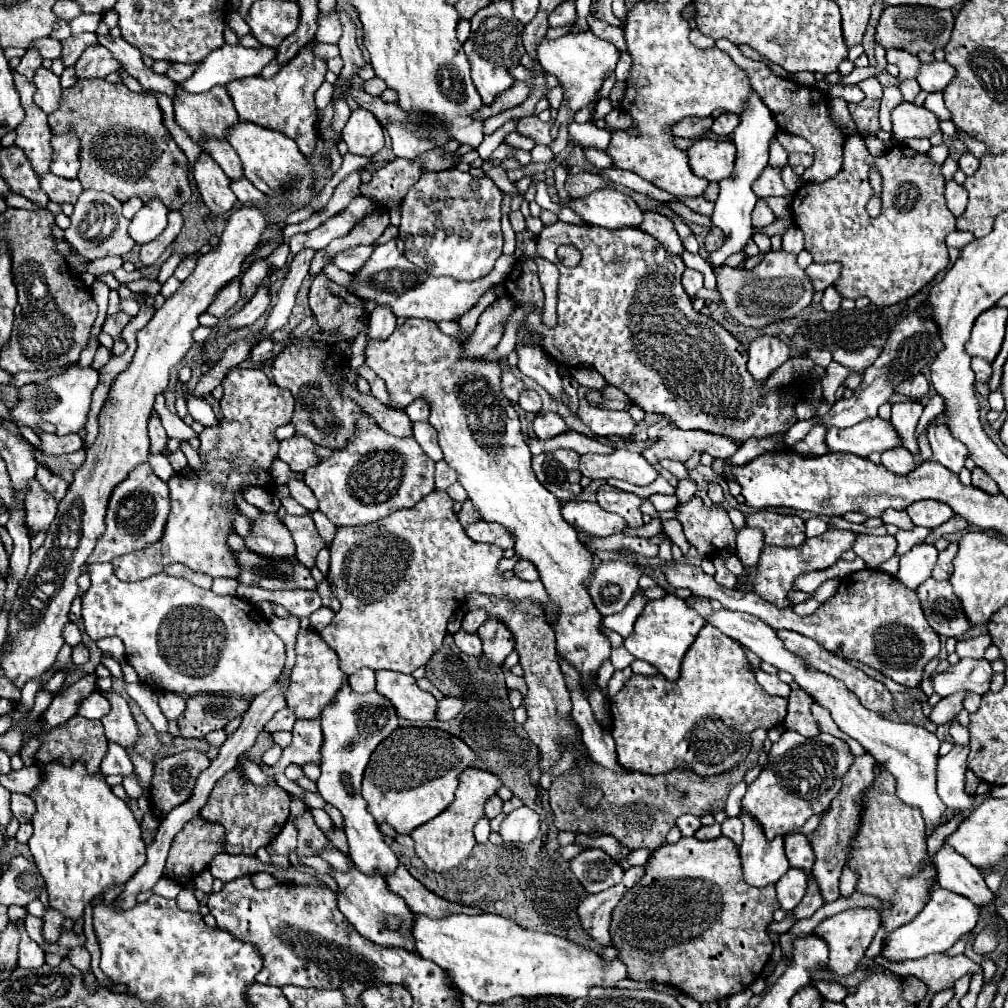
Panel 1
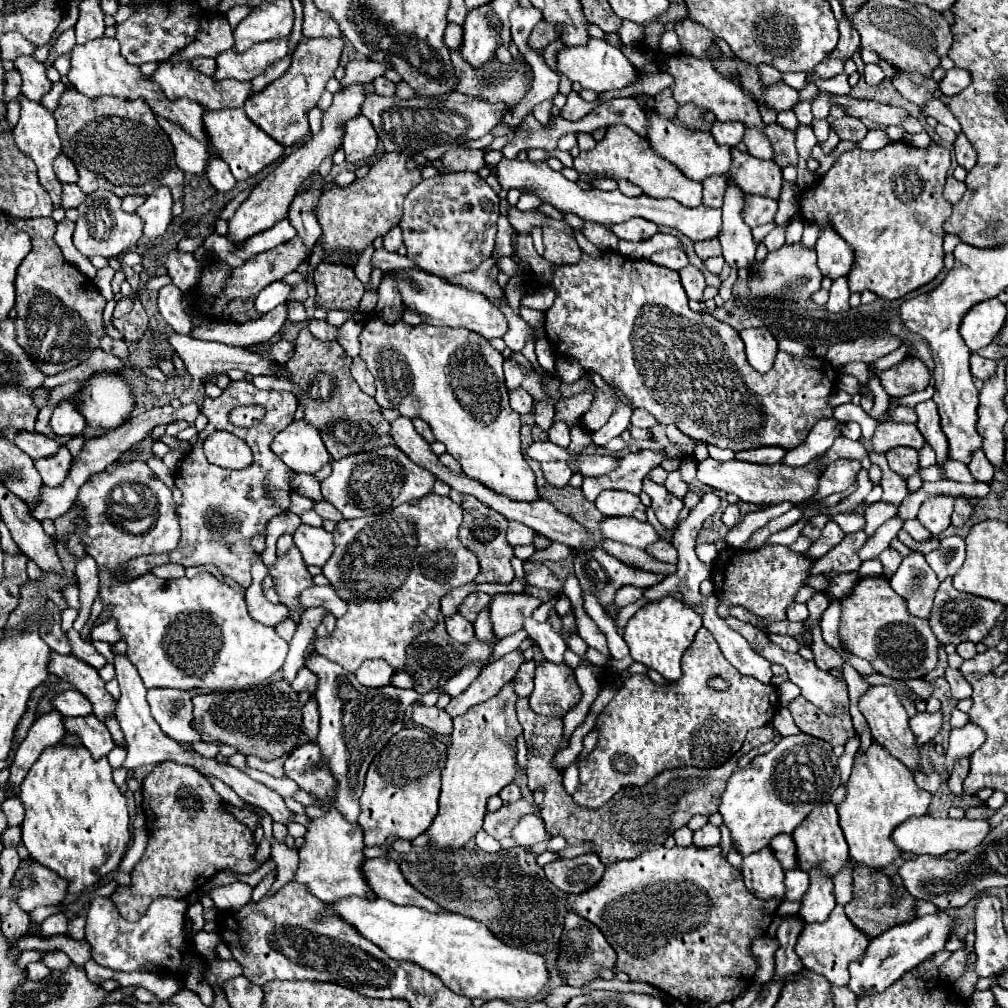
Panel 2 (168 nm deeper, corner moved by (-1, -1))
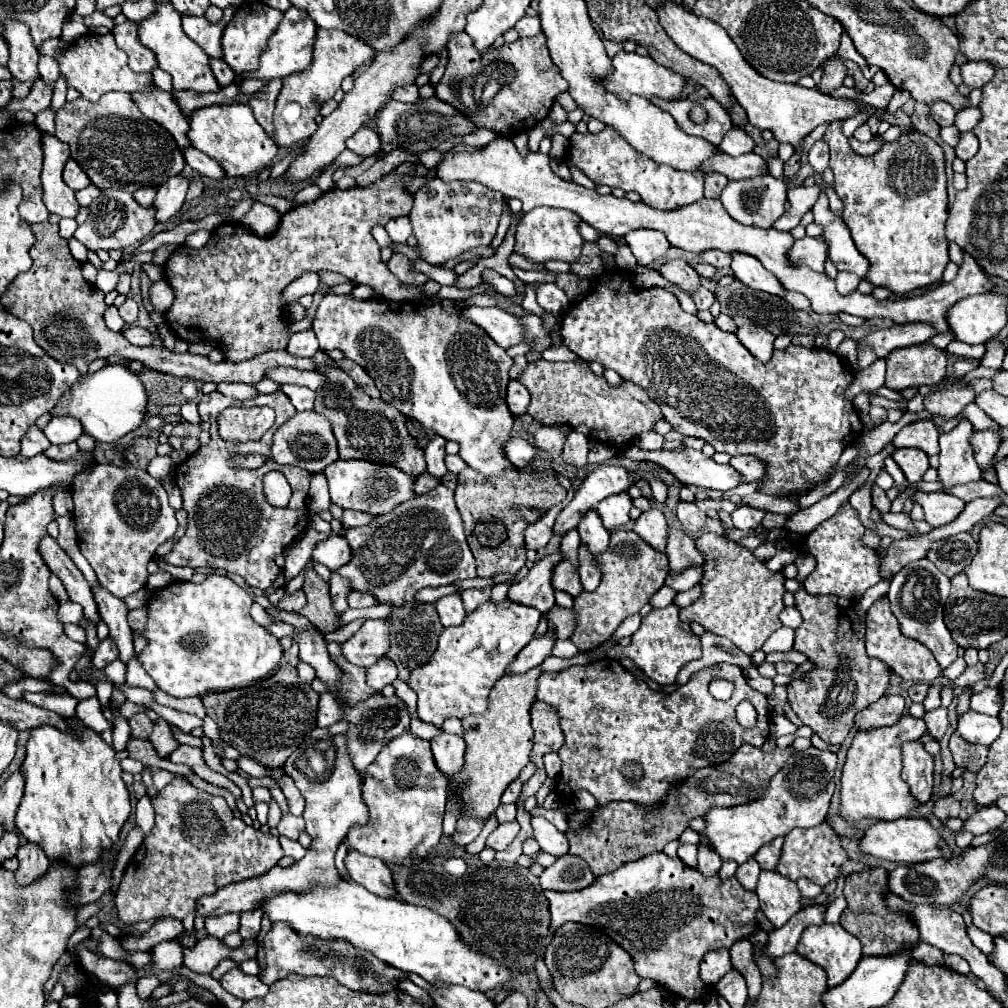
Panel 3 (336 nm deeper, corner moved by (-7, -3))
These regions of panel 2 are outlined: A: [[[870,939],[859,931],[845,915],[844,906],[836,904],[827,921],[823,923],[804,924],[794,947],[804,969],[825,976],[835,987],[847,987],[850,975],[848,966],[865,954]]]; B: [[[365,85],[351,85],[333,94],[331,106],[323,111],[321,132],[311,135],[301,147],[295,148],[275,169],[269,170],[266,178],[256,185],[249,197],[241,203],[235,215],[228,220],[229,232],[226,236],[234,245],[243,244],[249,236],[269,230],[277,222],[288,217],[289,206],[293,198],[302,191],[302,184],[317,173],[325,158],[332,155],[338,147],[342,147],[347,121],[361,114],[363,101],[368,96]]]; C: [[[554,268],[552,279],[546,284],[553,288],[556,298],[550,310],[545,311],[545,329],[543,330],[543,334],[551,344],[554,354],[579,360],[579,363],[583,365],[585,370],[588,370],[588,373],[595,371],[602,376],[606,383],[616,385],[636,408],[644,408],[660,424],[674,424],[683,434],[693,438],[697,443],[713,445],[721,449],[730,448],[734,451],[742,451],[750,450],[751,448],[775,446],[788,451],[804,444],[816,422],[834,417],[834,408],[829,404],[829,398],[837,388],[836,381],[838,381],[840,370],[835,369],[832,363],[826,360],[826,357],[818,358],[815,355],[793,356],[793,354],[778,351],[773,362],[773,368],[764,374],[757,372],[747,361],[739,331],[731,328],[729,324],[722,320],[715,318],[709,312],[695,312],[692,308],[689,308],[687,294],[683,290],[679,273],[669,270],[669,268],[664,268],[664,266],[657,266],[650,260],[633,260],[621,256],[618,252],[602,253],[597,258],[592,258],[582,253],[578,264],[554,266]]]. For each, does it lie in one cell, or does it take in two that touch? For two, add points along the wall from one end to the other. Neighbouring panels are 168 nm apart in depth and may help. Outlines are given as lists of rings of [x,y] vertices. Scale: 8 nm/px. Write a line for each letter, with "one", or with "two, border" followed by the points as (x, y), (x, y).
A: one
B: one
C: one

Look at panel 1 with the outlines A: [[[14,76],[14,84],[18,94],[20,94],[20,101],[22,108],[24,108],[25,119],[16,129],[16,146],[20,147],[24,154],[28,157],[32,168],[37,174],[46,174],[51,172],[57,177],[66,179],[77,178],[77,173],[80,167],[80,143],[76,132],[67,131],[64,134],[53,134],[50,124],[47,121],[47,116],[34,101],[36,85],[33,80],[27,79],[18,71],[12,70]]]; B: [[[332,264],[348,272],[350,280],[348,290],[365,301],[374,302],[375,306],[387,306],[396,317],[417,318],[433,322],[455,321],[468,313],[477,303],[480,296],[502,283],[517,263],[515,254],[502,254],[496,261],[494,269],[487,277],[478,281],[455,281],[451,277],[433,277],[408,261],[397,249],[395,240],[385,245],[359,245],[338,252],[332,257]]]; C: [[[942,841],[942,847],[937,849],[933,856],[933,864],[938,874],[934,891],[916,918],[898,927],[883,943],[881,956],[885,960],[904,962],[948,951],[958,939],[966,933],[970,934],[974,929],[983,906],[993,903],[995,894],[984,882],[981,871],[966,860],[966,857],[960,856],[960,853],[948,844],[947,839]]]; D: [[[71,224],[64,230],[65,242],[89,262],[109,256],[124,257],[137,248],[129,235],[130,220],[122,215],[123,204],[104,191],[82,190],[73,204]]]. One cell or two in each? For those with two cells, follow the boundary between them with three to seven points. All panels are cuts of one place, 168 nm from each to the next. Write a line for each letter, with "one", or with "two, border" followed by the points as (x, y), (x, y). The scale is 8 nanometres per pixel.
A: two, border (52, 133), (50, 138), (52, 154), (48, 168), (49, 171)
B: two, border (375, 245), (360, 268), (350, 275)
C: two, border (937, 884), (953, 892), (963, 894), (969, 900), (982, 906)
D: one

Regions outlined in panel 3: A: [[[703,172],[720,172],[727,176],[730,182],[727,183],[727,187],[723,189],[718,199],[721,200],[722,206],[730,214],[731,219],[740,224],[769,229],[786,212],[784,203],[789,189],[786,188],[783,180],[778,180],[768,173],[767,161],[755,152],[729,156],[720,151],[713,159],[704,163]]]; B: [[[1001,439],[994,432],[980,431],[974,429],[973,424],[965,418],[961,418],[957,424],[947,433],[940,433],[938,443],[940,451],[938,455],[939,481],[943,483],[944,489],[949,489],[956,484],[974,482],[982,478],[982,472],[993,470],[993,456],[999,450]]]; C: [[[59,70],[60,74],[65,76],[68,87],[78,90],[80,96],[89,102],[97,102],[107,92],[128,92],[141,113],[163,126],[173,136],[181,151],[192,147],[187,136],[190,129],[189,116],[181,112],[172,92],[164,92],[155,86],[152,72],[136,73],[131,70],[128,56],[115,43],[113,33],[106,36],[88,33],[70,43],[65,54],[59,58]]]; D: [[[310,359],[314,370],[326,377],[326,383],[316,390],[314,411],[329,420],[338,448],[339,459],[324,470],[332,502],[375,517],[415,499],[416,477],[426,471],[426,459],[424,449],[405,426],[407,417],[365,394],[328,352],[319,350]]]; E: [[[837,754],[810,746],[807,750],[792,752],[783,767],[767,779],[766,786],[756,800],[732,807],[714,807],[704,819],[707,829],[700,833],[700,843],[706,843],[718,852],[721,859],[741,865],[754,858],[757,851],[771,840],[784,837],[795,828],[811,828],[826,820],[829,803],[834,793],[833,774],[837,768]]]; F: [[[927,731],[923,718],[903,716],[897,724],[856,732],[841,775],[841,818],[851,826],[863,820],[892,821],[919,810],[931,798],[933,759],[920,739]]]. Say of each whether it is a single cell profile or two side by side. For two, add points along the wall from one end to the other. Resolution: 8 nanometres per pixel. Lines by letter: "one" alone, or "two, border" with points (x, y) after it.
A: two, border (768, 173), (749, 178), (730, 181)
B: two, border (974, 429), (970, 438), (970, 446), (975, 463), (982, 471)
C: two, border (157, 89), (133, 92), (130, 95)
D: two, border (339, 459), (360, 458), (377, 463), (394, 464), (415, 477)
E: one
F: two, border (919, 739), (906, 740), (900, 746), (900, 775), (910, 789), (910, 792), (922, 803)

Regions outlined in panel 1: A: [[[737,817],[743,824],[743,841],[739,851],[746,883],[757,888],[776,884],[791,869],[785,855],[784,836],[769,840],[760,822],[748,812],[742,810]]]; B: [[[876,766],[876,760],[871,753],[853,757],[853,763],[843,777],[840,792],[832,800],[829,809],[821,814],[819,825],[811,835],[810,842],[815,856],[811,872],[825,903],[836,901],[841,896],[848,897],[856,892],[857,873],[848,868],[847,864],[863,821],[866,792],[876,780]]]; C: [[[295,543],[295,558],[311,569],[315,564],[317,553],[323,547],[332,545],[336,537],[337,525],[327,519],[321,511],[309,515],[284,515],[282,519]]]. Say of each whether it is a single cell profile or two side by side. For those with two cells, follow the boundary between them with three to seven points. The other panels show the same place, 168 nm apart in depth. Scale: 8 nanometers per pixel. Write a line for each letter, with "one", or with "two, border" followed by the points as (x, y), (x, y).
A: one
B: two, border (846, 866), (841, 870), (838, 879), (838, 891), (841, 895)
C: two, border (311, 514), (310, 516), (315, 524), (317, 533), (327, 545)

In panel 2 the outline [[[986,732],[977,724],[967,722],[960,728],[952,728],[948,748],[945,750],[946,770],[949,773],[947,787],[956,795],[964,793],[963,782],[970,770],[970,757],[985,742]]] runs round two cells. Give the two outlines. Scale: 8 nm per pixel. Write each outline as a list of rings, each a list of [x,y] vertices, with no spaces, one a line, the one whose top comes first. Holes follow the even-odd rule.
[[[967,722],[960,728],[952,728],[949,734],[948,748],[945,750],[946,770],[952,772],[954,762],[964,758],[970,758],[973,752],[985,742],[986,732],[977,724]]]
[[[964,758],[962,760],[956,760],[954,762],[954,768],[949,774],[947,787],[956,795],[964,793],[963,782],[968,776],[970,770],[970,758]]]

